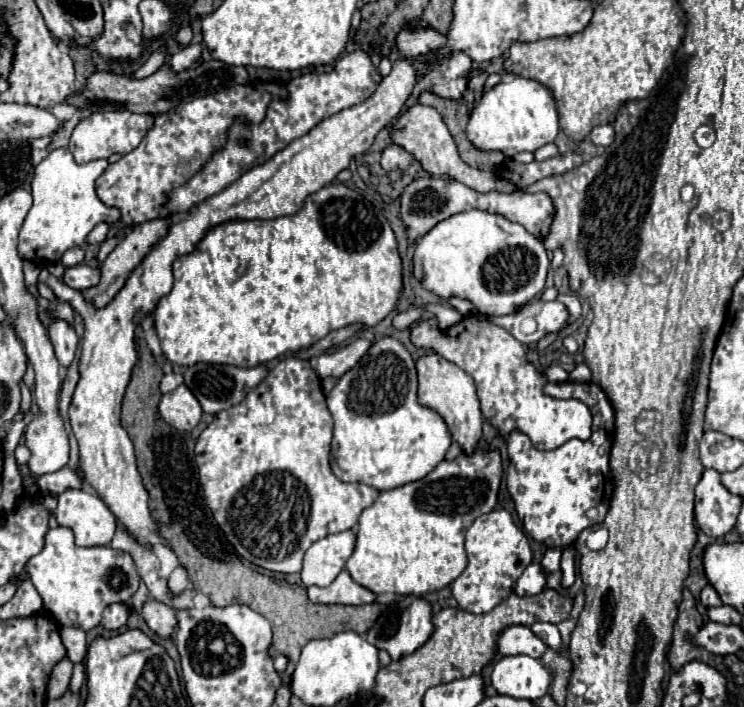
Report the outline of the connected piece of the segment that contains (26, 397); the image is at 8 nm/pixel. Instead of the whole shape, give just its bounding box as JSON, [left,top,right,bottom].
[13,380,32,421]

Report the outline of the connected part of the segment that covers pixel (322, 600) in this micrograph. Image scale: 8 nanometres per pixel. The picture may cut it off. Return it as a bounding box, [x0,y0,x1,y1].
[307,570,377,606]

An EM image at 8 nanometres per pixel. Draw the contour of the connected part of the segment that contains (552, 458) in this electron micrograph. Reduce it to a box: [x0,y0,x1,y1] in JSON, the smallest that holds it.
[507,382,615,548]

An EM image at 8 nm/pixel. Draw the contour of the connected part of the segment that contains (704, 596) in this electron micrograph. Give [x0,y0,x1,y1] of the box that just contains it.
[701,584,721,608]

